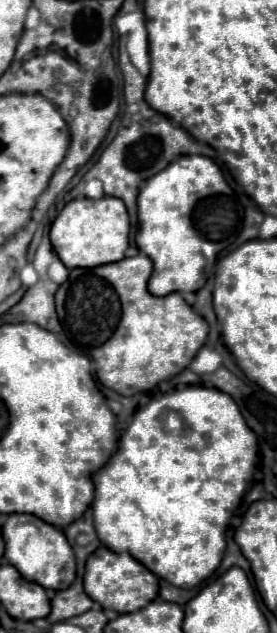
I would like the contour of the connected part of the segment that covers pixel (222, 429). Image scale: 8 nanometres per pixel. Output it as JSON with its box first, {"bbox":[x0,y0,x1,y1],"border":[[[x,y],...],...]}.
{"bbox":[93,385,260,589],"border":[[[183,385],[173,391],[160,393],[159,396],[153,397],[151,401],[137,409],[137,413],[133,415],[131,425],[127,427],[127,431],[123,433],[121,441],[119,441],[119,449],[111,455],[111,459],[93,475],[93,485],[95,485],[95,499],[93,499],[93,521],[95,521],[95,531],[99,527],[99,539],[101,543],[115,553],[125,553],[129,551],[131,557],[139,559],[149,571],[153,571],[155,575],[159,575],[161,579],[169,581],[175,587],[181,589],[191,589],[195,585],[199,585],[201,581],[205,581],[221,563],[223,559],[223,551],[225,551],[225,531],[228,527],[229,520],[235,509],[240,505],[245,493],[249,489],[253,472],[256,465],[259,464],[260,456],[258,452],[258,441],[255,433],[247,427],[237,403],[223,391],[219,389],[205,387],[203,385]]]}

